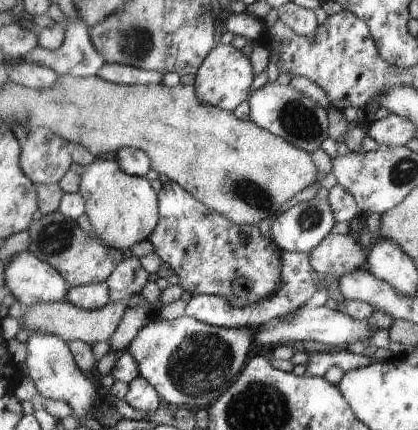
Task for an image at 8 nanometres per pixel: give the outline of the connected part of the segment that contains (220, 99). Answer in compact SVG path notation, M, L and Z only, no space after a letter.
M219 43L202 63L193 86L202 102L223 110L236 111L236 107L240 107L251 96L256 77L249 57L230 44Z

